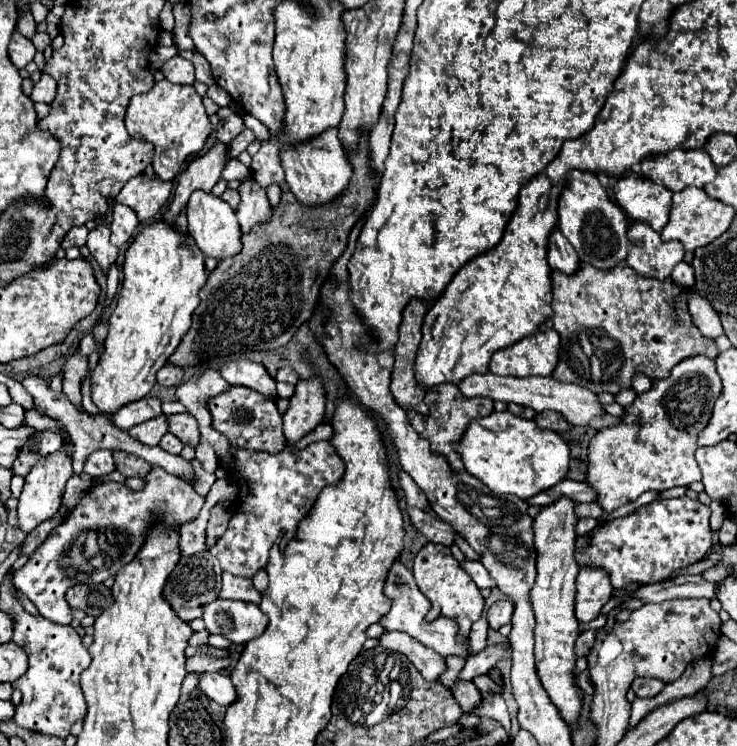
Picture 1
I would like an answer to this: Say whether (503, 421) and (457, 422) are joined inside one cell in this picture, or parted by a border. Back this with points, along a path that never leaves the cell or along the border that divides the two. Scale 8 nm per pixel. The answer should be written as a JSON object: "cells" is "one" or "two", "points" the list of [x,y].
{"cells":"two","points":[[464,471],[464,466],[459,453],[456,451],[455,444],[461,439],[473,418],[488,416],[494,410]]}

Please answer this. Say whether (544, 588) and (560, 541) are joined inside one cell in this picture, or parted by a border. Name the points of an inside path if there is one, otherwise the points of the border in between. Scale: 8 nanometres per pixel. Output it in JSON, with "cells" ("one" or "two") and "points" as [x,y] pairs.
{"cells":"one","points":[[549,564]]}

